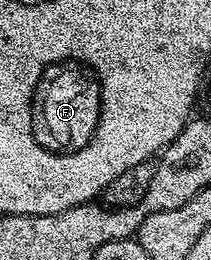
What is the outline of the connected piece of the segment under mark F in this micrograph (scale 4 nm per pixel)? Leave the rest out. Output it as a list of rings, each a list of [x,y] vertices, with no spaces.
[[[64,56],[56,64],[45,60],[33,88],[29,88],[29,137],[34,146],[43,146],[56,156],[77,152],[89,145],[101,113],[101,84],[77,56]]]

